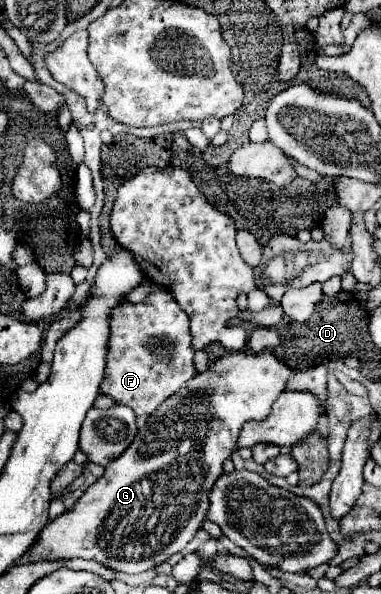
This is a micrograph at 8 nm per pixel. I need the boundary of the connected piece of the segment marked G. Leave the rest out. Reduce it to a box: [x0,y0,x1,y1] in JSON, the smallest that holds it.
[21,350,291,574]

